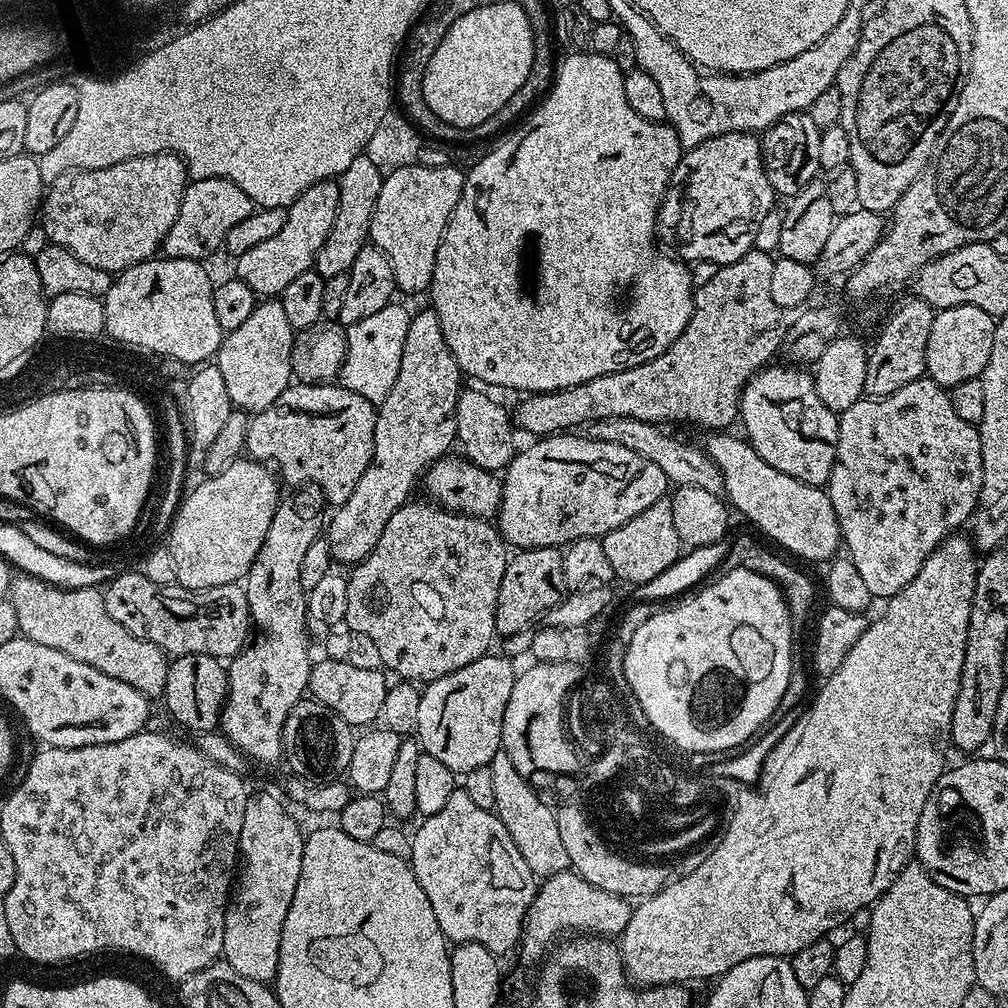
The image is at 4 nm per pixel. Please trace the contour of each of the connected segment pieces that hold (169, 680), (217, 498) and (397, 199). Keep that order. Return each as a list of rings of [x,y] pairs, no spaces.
[[[206,654],[175,657],[168,665],[162,703],[184,728],[195,734],[212,734],[220,727],[220,715],[228,702],[228,670],[221,661]]]
[[[237,458],[218,475],[204,478],[192,493],[181,499],[166,533],[166,546],[174,554],[174,566],[178,566],[179,587],[213,588],[247,577],[282,496],[276,484],[277,477],[267,463]]]
[[[419,163],[402,166],[385,175],[382,182],[382,194],[378,194],[378,202],[374,206],[374,218],[368,231],[371,243],[381,248],[390,258],[390,266],[394,270],[396,287],[403,292],[427,293],[432,287],[434,274],[434,258],[438,258],[438,246],[442,242],[442,234],[450,222],[450,214],[454,206],[458,206],[458,198],[462,194],[465,173],[459,172],[451,163],[431,168]]]

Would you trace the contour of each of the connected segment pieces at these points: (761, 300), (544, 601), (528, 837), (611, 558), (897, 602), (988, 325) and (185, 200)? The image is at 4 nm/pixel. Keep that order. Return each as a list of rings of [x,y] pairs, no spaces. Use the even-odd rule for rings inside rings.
[[[753,250],[742,254],[742,258],[738,258],[738,262],[730,262],[729,264],[719,265],[717,274],[704,286],[695,289],[694,299],[692,301],[692,317],[686,326],[686,330],[682,334],[678,334],[678,338],[668,347],[665,352],[658,354],[658,358],[654,358],[650,362],[642,362],[633,368],[627,368],[621,372],[614,374],[606,374],[594,378],[585,384],[578,386],[570,386],[563,388],[557,392],[533,392],[525,395],[524,400],[517,406],[516,412],[514,408],[514,424],[517,429],[520,428],[524,432],[529,432],[529,437],[543,438],[546,436],[554,436],[557,434],[567,433],[569,430],[576,430],[579,426],[587,426],[590,422],[601,420],[602,418],[638,418],[645,420],[651,424],[658,424],[661,426],[667,425],[667,420],[672,424],[693,424],[696,428],[712,428],[708,430],[724,430],[729,426],[727,424],[736,424],[740,414],[740,394],[748,384],[749,380],[765,367],[773,359],[772,355],[777,355],[780,352],[780,344],[784,340],[784,330],[786,327],[786,319],[784,320],[785,313],[782,309],[775,304],[773,295],[770,292],[771,274],[773,273],[775,259],[767,252],[759,252]]]
[[[559,547],[525,548],[509,559],[506,574],[502,574],[502,586],[498,589],[496,630],[507,638],[513,632],[527,629],[536,619],[551,608],[557,608],[566,595],[564,583],[564,554]]]
[[[503,750],[494,754],[488,769],[494,778],[495,814],[502,822],[502,826],[506,826],[506,834],[514,838],[514,846],[518,846],[518,854],[522,854],[526,866],[530,866],[530,870],[537,878],[547,878],[569,871],[566,846],[562,843],[562,836],[558,834],[558,822],[553,805],[548,805],[528,785],[531,784],[529,777],[518,774],[514,762],[510,762],[510,758]]]
[[[665,498],[646,506],[642,514],[634,514],[630,522],[622,522],[603,536],[606,558],[614,566],[614,577],[629,580],[632,586],[650,582],[673,566],[682,555],[678,530],[674,530],[674,510],[671,499]]]
[[[949,534],[936,545],[936,549],[931,552],[926,558],[926,562],[922,562],[922,570],[918,570],[918,574],[914,578],[914,582],[910,582],[901,592],[887,597],[884,608],[884,613],[877,618],[876,621],[869,623],[864,629],[862,638],[858,638],[858,642],[854,642],[854,646],[850,646],[850,654],[846,654],[846,658],[842,662],[842,666],[838,666],[838,670],[833,676],[827,677],[823,681],[824,684],[820,688],[820,693],[812,700],[812,705],[809,703],[805,707],[804,712],[798,718],[794,726],[784,737],[770,750],[769,756],[765,759],[764,768],[759,776],[758,788],[760,788],[760,796],[744,796],[741,795],[734,805],[734,811],[726,834],[722,834],[722,842],[718,842],[718,846],[714,846],[714,854],[710,854],[710,858],[706,858],[706,862],[702,862],[702,866],[698,866],[698,870],[690,870],[690,874],[686,874],[681,880],[674,880],[668,883],[665,888],[658,890],[658,894],[653,896],[645,896],[633,907],[630,914],[630,922],[626,922],[624,931],[618,940],[620,956],[624,960],[624,970],[628,973],[628,979],[631,983],[637,986],[655,986],[658,984],[684,984],[688,980],[708,980],[707,982],[715,981],[717,978],[730,971],[734,966],[738,966],[738,962],[746,962],[746,958],[758,958],[759,956],[783,956],[791,958],[798,950],[802,950],[806,946],[810,946],[815,940],[825,939],[826,934],[831,928],[836,928],[839,924],[844,924],[851,918],[855,912],[860,912],[867,909],[869,906],[876,903],[880,899],[880,895],[896,881],[897,876],[913,859],[916,851],[916,831],[918,830],[918,818],[922,814],[922,806],[926,806],[926,798],[930,798],[930,790],[934,790],[934,782],[938,782],[938,778],[946,771],[946,763],[944,764],[944,751],[949,751],[950,737],[952,735],[952,715],[954,714],[954,702],[958,698],[958,690],[960,689],[960,675],[962,674],[962,662],[966,654],[966,638],[968,637],[968,627],[970,626],[970,606],[974,598],[974,586],[976,585],[976,569],[978,567],[978,552],[974,547],[973,541],[967,535],[956,536],[957,534]]]
[[[954,306],[941,308],[930,326],[930,342],[926,342],[927,379],[952,389],[958,382],[977,379],[984,374],[986,362],[990,362],[990,350],[994,346],[996,320],[978,306]]]
[[[226,178],[192,180],[182,194],[182,210],[178,210],[178,218],[174,218],[174,226],[170,226],[170,234],[166,234],[164,239],[163,255],[207,261],[207,256],[225,247],[230,230],[234,230],[234,226],[252,215],[253,211],[252,200],[242,186]]]

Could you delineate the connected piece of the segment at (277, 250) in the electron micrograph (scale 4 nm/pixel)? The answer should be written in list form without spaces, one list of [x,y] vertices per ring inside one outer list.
[[[335,179],[311,184],[288,207],[286,226],[282,226],[274,238],[266,238],[266,242],[258,242],[258,246],[235,257],[235,279],[246,282],[257,297],[276,298],[286,290],[286,286],[290,286],[290,282],[294,282],[294,278],[298,278],[298,274],[313,271],[318,250],[322,250],[322,242],[326,242],[326,234],[330,234],[330,226],[334,226],[339,197],[340,186]]]

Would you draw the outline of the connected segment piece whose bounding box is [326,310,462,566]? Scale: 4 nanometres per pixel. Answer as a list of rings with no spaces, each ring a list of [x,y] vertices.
[[[431,310],[425,312],[415,313],[412,316],[410,326],[406,330],[406,346],[402,346],[402,366],[398,370],[398,378],[394,382],[394,386],[390,389],[390,394],[386,394],[386,398],[378,406],[376,414],[376,425],[374,426],[374,454],[370,466],[366,466],[366,470],[362,474],[362,478],[358,478],[358,486],[354,486],[354,494],[350,494],[350,498],[346,498],[344,504],[339,505],[335,509],[336,512],[331,513],[330,519],[326,524],[326,539],[328,545],[332,547],[332,559],[337,565],[348,564],[347,566],[355,566],[364,560],[374,550],[374,546],[378,546],[378,538],[382,538],[382,530],[386,530],[386,522],[390,522],[390,518],[394,518],[394,514],[401,506],[409,503],[412,492],[412,487],[417,487],[418,481],[423,477],[435,460],[440,459],[441,456],[449,455],[451,444],[457,443],[456,439],[456,403],[462,391],[462,373],[458,362],[454,358],[454,354],[450,354],[450,346],[446,346],[446,342],[442,338],[442,326],[438,322],[438,314]]]

